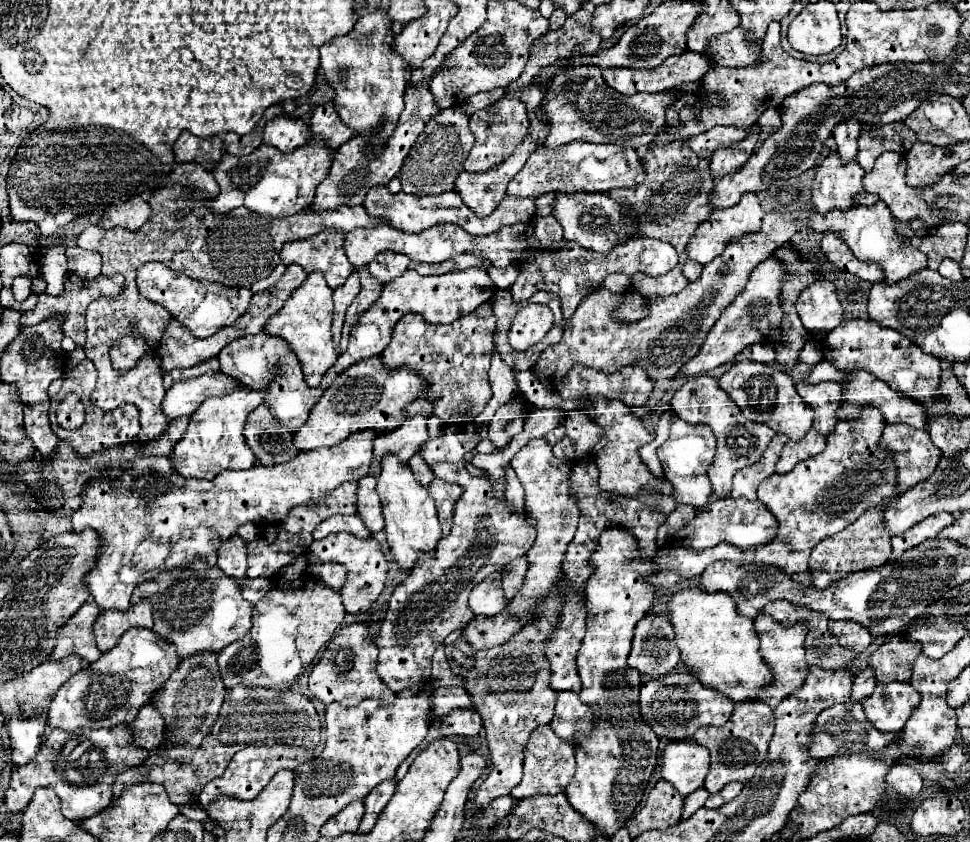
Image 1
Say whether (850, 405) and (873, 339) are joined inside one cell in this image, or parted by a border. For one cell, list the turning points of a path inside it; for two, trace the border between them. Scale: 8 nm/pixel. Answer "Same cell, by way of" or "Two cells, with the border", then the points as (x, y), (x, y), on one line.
Two cells, with the border (824, 360), (830, 361), (836, 368), (842, 369), (844, 372), (851, 372), (852, 370), (868, 371), (897, 393)

